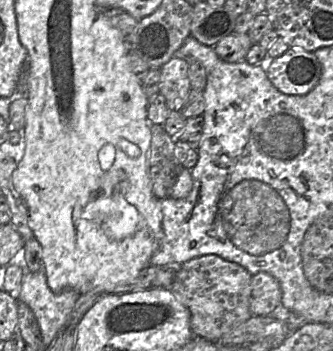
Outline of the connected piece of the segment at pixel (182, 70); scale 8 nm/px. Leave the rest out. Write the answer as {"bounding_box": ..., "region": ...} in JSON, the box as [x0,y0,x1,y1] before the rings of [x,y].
{"bounding_box":[160,57,191,111],"region":[[[177,57],[171,58],[161,67],[160,93],[165,97],[166,105],[170,111],[180,111],[186,103],[191,91],[189,80],[189,63]]]}

